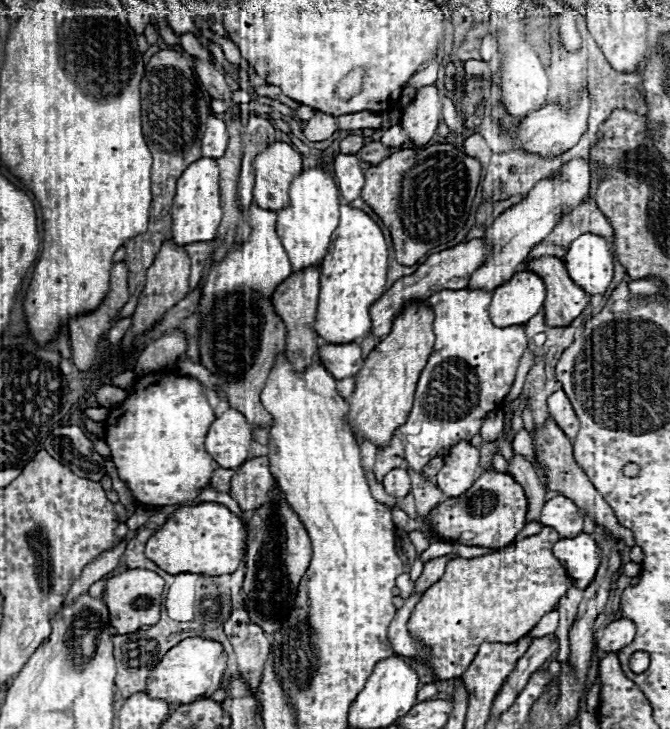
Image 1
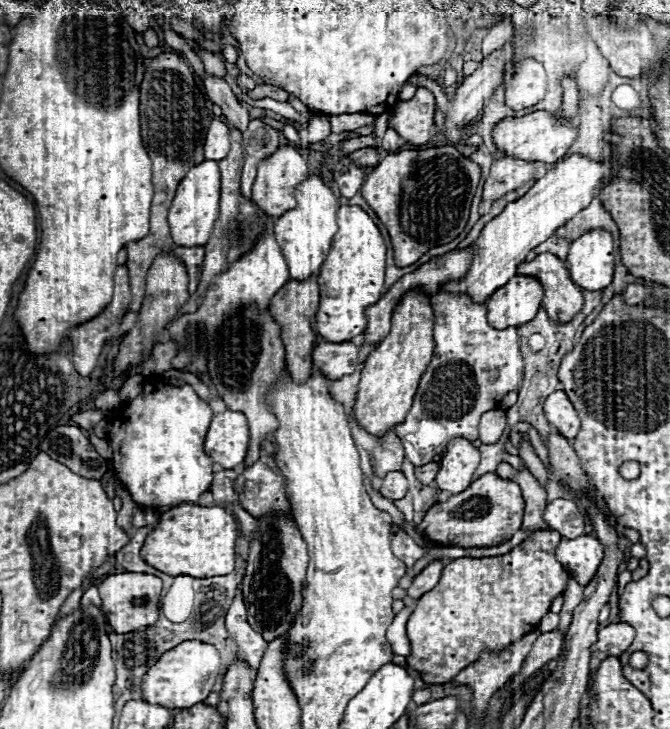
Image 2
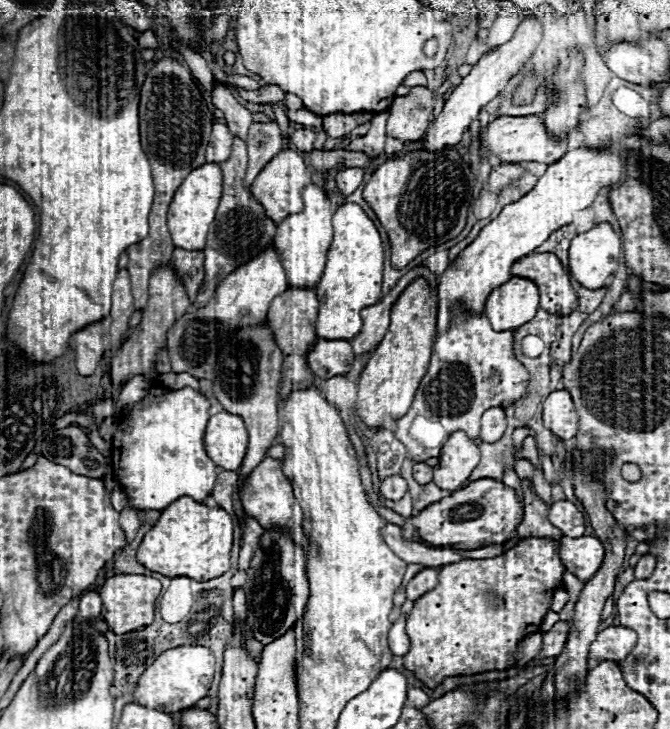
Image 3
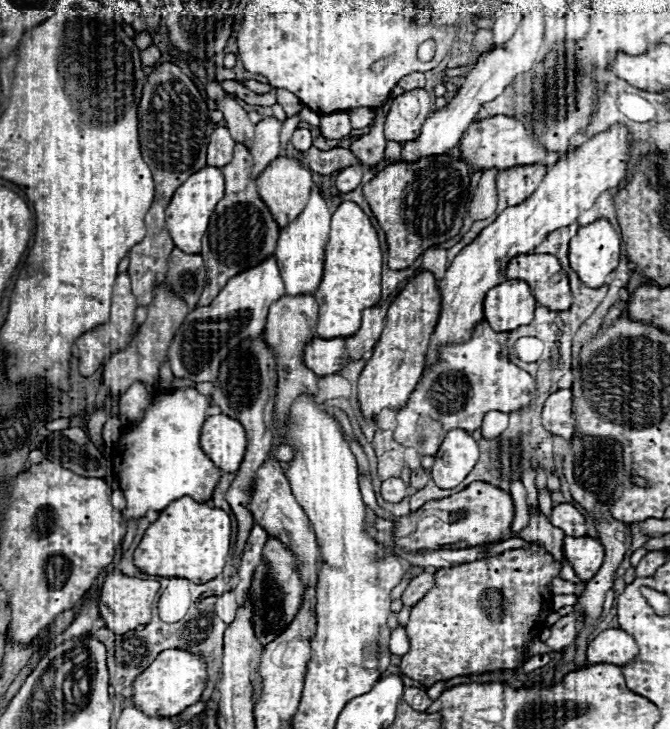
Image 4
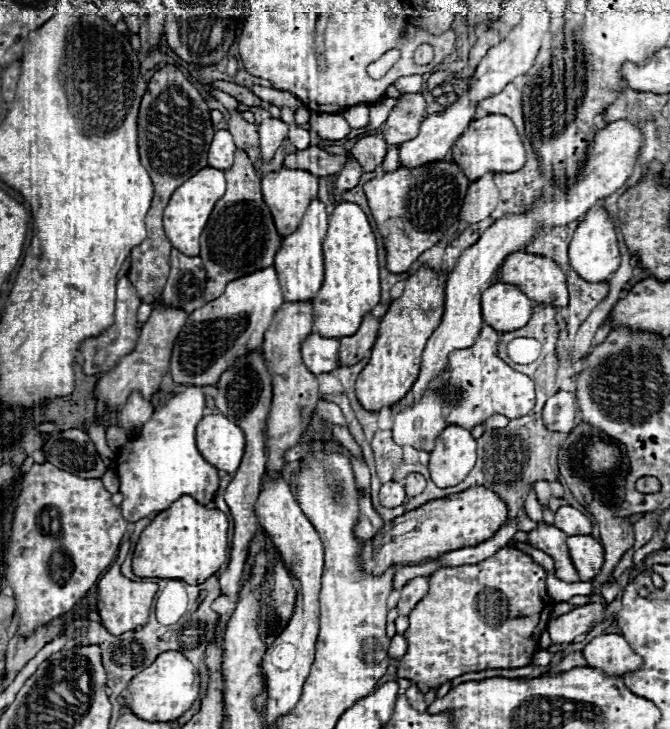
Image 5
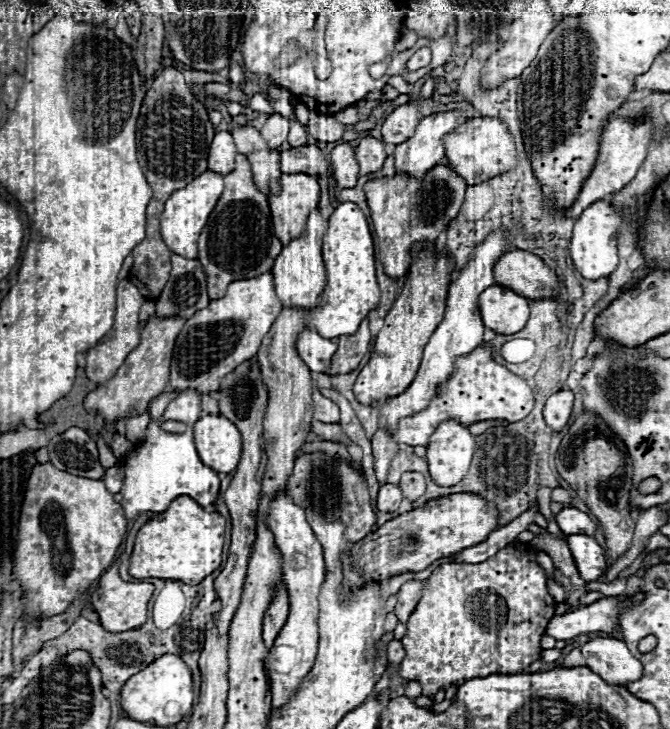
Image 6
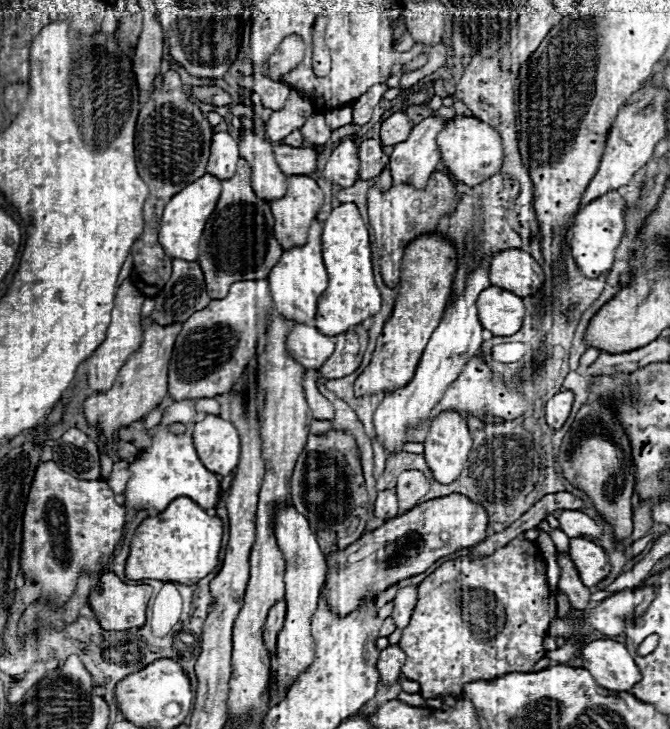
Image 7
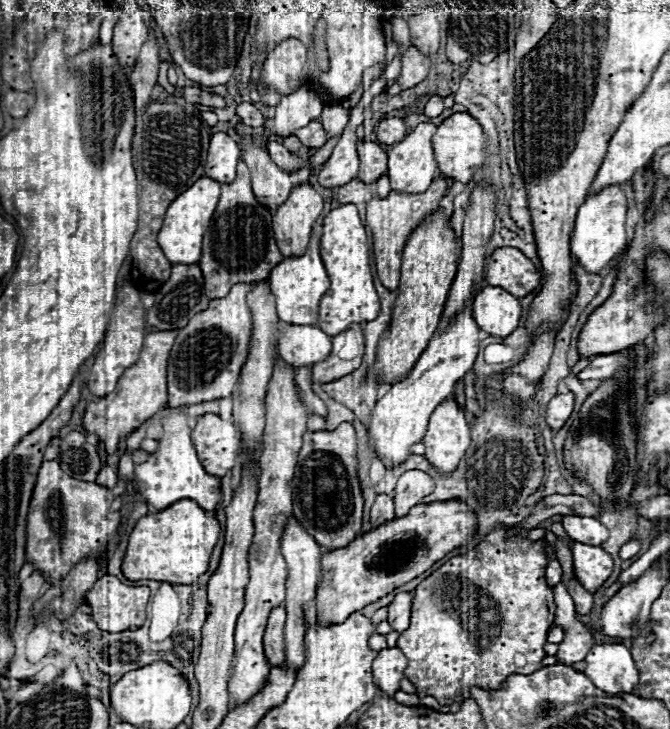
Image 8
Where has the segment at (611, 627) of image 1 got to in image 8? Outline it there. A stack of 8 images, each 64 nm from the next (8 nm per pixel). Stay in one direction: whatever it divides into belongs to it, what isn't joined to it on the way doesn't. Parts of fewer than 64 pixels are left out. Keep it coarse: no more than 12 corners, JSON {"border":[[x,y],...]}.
{"border":[[594,644],[586,676],[608,694],[632,692],[638,670],[622,644]]}

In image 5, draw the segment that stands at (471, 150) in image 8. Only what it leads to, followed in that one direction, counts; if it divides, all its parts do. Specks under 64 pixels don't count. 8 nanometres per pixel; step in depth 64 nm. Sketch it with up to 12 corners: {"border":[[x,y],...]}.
{"border":[[502,114],[472,120],[454,162],[474,182],[526,164],[518,128]]}

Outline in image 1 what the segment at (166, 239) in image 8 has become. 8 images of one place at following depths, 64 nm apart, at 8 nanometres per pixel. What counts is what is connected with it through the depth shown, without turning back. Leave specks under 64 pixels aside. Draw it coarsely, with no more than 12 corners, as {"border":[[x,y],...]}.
{"border":[[214,158],[178,180],[172,238],[186,246],[216,238],[222,220]]}

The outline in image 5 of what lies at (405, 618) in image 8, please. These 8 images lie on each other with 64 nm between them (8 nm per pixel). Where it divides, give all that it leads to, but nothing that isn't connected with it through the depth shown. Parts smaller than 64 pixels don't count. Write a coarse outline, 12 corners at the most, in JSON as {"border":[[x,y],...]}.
{"border":[[418,576],[402,588],[400,614],[428,594],[428,576]]}

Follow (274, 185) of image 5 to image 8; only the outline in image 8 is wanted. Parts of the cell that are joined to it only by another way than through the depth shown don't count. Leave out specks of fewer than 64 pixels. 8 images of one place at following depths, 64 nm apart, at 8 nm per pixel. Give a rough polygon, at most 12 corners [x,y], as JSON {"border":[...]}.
{"border":[[304,182],[274,210],[284,256],[306,250],[320,192]]}

